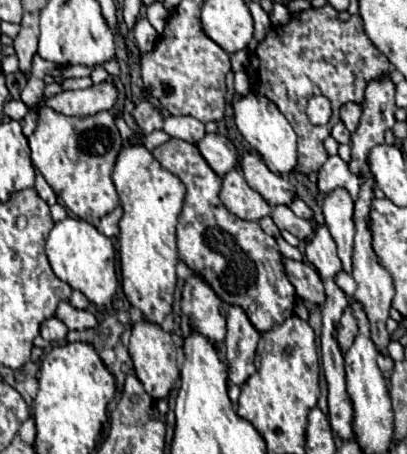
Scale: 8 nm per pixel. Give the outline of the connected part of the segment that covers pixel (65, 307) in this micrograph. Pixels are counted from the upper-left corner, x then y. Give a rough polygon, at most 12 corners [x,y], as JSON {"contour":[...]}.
{"contour":[[61,301],[55,317],[69,329],[95,327],[97,319],[85,309]]}

